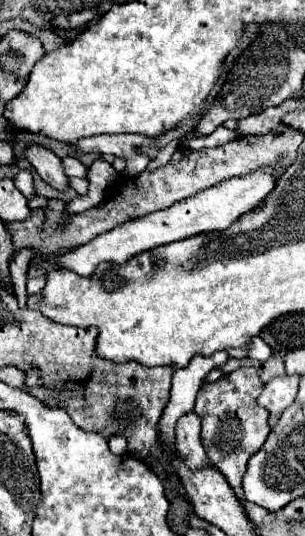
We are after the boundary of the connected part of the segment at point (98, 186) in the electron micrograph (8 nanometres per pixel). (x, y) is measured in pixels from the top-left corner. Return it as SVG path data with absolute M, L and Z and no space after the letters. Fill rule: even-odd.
M97 159L89 167L87 179L89 179L89 193L87 195L79 195L73 201L69 201L65 205L65 215L83 213L83 211L99 205L107 197L109 189L113 187L113 183L117 179L117 171L113 169L111 163L107 163L103 159Z

